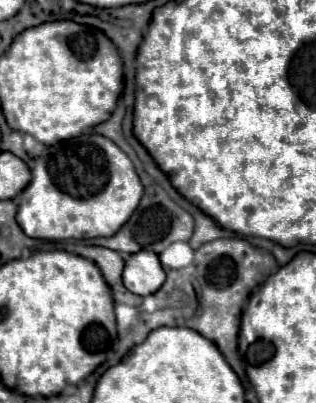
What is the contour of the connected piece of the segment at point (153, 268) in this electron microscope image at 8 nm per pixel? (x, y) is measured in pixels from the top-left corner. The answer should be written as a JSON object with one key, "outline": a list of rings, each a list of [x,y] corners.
{"outline":[[[136,252],[124,266],[124,286],[138,296],[154,294],[166,280],[156,252]]]}

